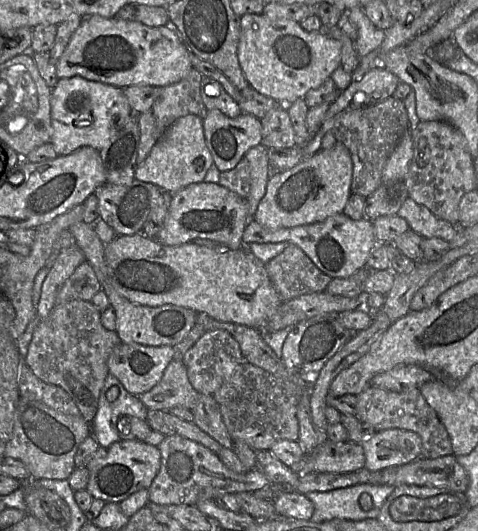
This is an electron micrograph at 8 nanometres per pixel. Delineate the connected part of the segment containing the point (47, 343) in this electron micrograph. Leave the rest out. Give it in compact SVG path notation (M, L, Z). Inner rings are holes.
M72 300L55 306L45 319L38 319L24 363L41 381L61 387L76 403L81 416L91 424L97 413L100 392L109 374L108 357L120 343L116 331L104 328L101 312L90 301ZM66 374L71 374L88 389L91 398L87 402L83 402L71 390L65 380Z

